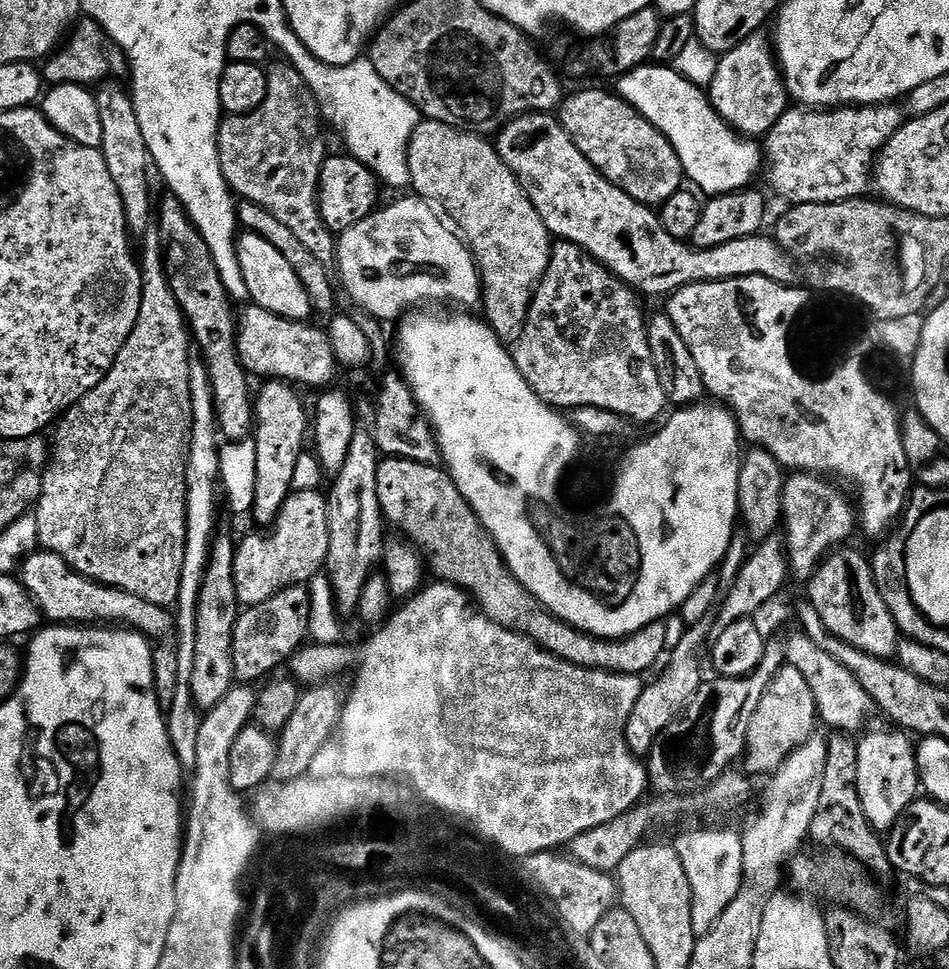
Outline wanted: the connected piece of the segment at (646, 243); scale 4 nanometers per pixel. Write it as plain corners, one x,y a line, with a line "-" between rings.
523,112
500,129
494,143
496,153
520,179
549,233
557,241
565,240
590,253
633,290
664,298
687,284
705,284
707,280
761,276
789,286
797,283
797,261
771,235
757,234
713,248
694,248
666,234
659,215
611,184
574,146
555,115

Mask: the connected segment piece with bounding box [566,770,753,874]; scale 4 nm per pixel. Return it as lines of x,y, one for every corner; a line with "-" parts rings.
729,770
723,772
713,784
700,792
693,792
691,796
660,796
659,798
645,799
635,804
626,814
614,818
610,822
602,822
602,826
594,826
594,830
586,830
578,834
566,846
572,859
582,866
590,866
590,870
598,870
609,874
619,873
622,862
630,858
630,854
649,839
648,836
655,828
663,824
672,824
675,820
683,818
687,812
700,812
703,808
728,808
731,804
740,804
752,792
753,781
743,771

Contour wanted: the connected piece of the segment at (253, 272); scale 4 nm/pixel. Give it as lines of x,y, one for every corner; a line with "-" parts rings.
245,231
239,237
240,265
246,278
248,300
262,306
262,310
270,310
270,314
278,314
282,318
291,320
311,321
314,309
310,298
306,294
306,286
302,286
302,278
294,274
294,266
286,262
282,250
278,250
266,238
258,234

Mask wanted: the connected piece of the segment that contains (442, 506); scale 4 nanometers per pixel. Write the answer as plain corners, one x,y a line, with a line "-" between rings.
389,456
378,466
378,502
389,525
400,528
399,535
415,546
426,561
426,568
437,581
452,584
467,592
486,618
498,626
533,640
544,651
579,668
597,668
643,677
656,663
661,663
669,647
669,625
655,620
620,640
601,640
588,632
559,620
549,608
544,608
514,578
504,563
504,556
492,541
492,535
482,526
474,510
462,498
458,486
443,467
423,464
406,458

